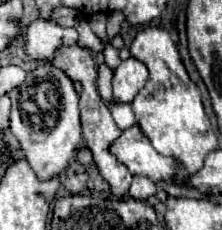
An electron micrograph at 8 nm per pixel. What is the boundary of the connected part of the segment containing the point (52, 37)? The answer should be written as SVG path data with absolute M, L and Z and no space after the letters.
M38 18L26 30L24 52L32 62L52 62L56 48L66 48L68 44L76 44L76 40L78 32L74 28Z

